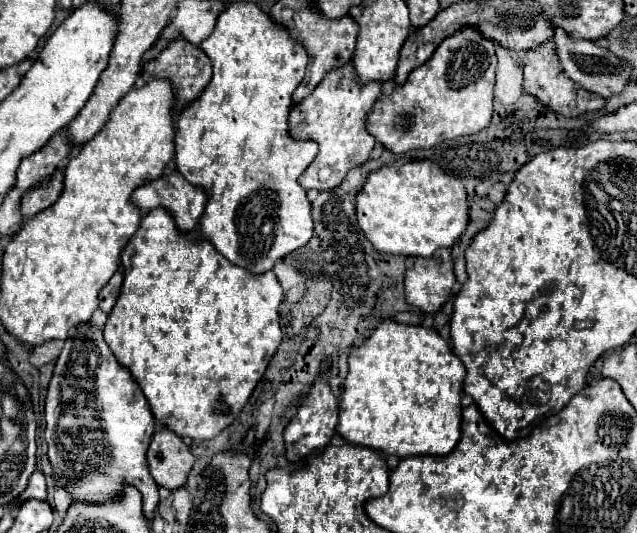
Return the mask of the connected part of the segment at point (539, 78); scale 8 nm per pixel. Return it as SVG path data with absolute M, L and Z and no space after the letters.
M545 42L533 50L529 50L525 54L525 88L529 94L537 96L541 100L541 104L545 104L549 110L553 112L559 112L563 116L569 116L569 118L575 118L587 110L599 110L603 104L605 104L605 98L601 98L599 94L591 94L583 88L579 88L579 84L575 84L573 80L569 80L563 72L561 72L561 66L557 62L557 56L553 52L553 44L551 42Z

